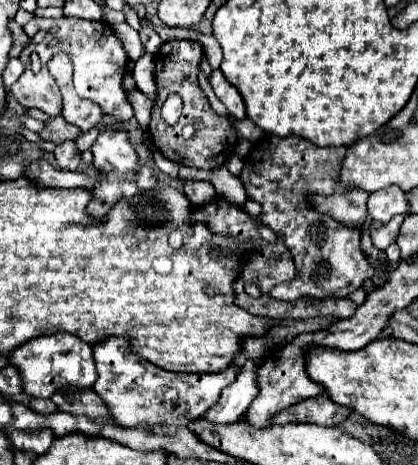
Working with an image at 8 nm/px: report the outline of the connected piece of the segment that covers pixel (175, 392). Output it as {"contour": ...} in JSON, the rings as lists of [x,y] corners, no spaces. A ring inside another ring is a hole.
{"contour":[[[105,339],[105,343],[97,343],[95,365],[97,365],[97,381],[93,385],[95,393],[105,399],[111,415],[121,427],[151,427],[151,425],[175,425],[185,427],[189,421],[199,419],[207,409],[211,409],[221,389],[231,385],[239,373],[239,367],[231,363],[227,369],[219,373],[171,373],[161,367],[151,367],[129,351],[129,343],[125,339]]]}

